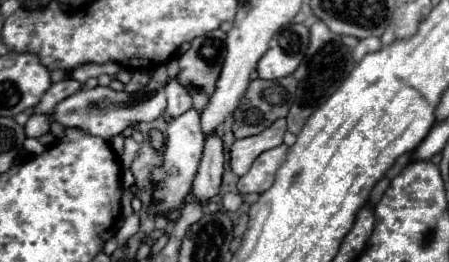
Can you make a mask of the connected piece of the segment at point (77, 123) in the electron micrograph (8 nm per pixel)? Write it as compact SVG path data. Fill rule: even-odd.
M160 65L152 71L152 79L146 85L142 93L126 93L126 91L114 91L110 87L92 87L82 89L64 101L60 101L52 113L32 113L26 123L26 137L42 137L50 133L52 123L60 123L64 129L82 129L90 135L102 137L104 141L110 141L110 137L120 135L128 125L140 123L140 121L154 121L166 111L166 95L164 85L168 83L166 65Z

